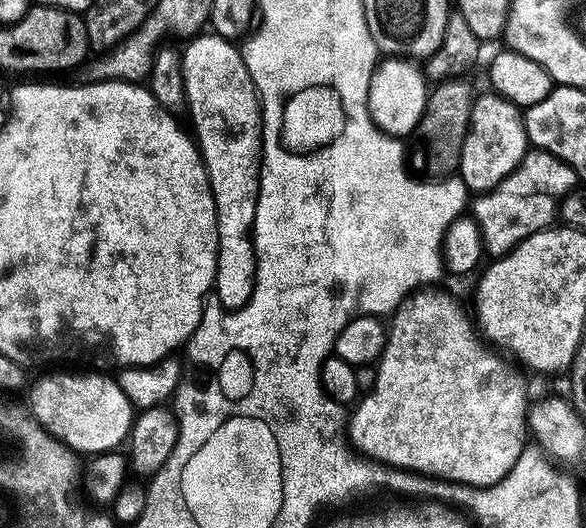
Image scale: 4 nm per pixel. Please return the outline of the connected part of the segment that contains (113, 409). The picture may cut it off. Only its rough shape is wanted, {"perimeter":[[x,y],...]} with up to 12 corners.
{"perimeter":[[105,372],[28,387],[50,437],[94,456],[129,437],[135,407]]}

